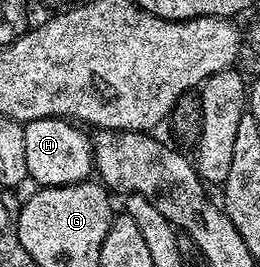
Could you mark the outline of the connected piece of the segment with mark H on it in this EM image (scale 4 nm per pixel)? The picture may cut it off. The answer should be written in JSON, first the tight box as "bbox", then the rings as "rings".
{"bbox":[24,118,94,188],"rings":[[[40,118],[39,120],[27,120],[24,124],[24,162],[26,163],[26,174],[31,181],[35,180],[35,185],[44,188],[55,188],[56,186],[64,186],[65,184],[81,184],[91,179],[94,172],[94,145],[89,135],[85,136],[81,132],[83,129],[77,123],[71,122],[66,118]]]}

